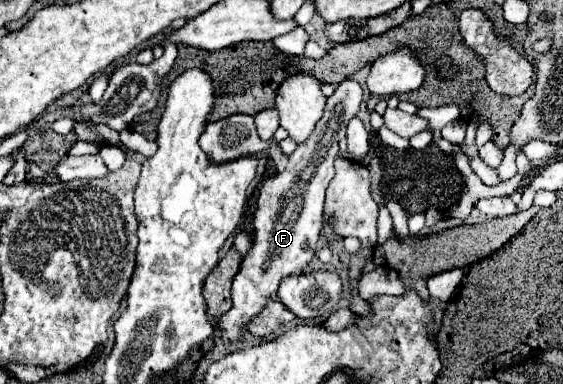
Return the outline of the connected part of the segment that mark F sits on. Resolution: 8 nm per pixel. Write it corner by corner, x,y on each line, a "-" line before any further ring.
347,78
339,84
333,96
327,98
327,106
321,122
313,130
313,136
305,140
291,156
287,168
263,182
257,198
257,212
253,216
255,238
249,256
241,264
241,272
233,278
233,308
219,318
221,338
227,346
241,340
245,324
259,314
269,296
277,294
279,282
289,274
303,274
309,260
319,248
319,234
323,228
323,202
329,180
333,178
333,160
339,152
339,138
345,136
347,122
357,116
359,104
363,100
361,86

